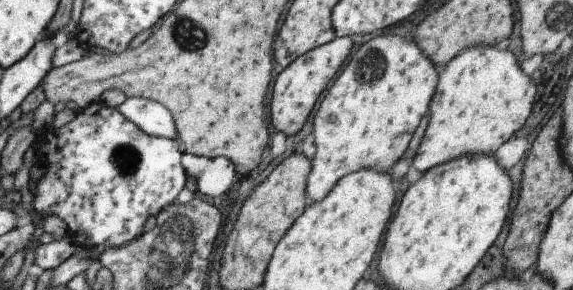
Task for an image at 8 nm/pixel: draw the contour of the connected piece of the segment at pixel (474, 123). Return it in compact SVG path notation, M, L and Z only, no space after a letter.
M482 45L471 46L460 51L445 64L439 73L437 89L433 92L429 103L429 123L425 135L412 158L410 170L412 176L421 175L439 163L466 154L491 153L493 155L495 149L499 149L517 129L523 127L535 99L535 85L529 79L530 76L521 73L519 66L509 50L499 51L495 46Z

